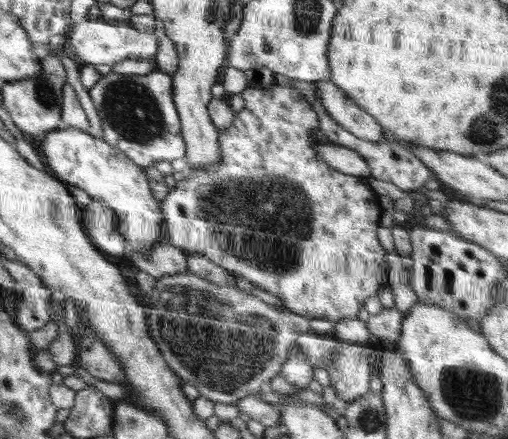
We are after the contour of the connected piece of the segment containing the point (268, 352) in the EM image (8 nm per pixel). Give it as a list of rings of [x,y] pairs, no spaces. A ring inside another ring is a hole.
[[[190,271],[160,277],[152,292],[143,298],[149,335],[166,364],[183,384],[195,386],[200,396],[224,404],[232,405],[245,396],[260,392],[262,383],[266,384],[280,374],[296,340],[311,330],[308,317],[290,312],[285,307],[272,307],[255,295],[240,292],[236,286],[220,286]]]

